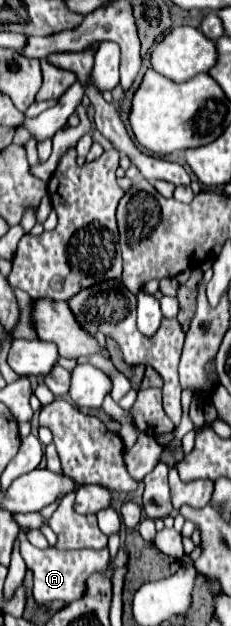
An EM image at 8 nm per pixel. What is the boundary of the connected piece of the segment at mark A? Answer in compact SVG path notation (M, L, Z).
M20 531L18 534L20 541L20 554L25 560L25 564L33 570L33 598L39 604L51 602L51 600L61 600L65 604L71 604L83 596L87 590L87 578L95 572L107 572L109 568L109 550L103 548L101 552L93 550L79 550L79 552L59 552L55 548L39 549L31 546L27 542L26 534Z

